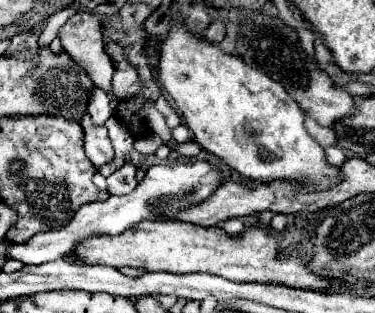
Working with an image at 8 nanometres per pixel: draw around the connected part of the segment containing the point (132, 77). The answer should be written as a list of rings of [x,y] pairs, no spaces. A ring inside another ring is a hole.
[[[109,42],[105,44],[105,50],[107,54],[111,56],[111,62],[113,62],[113,68],[115,68],[115,74],[113,74],[113,94],[121,100],[129,100],[129,98],[139,98],[137,92],[141,92],[141,82],[139,82],[139,76],[137,76],[137,70],[127,64],[125,56],[123,56],[123,48],[119,48],[119,44],[115,42]]]

